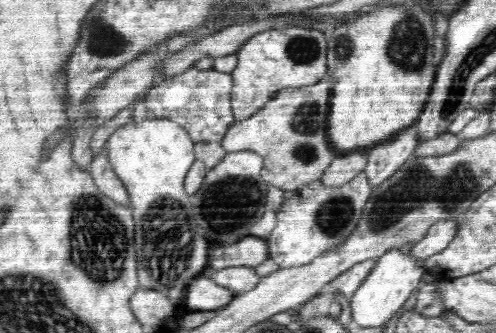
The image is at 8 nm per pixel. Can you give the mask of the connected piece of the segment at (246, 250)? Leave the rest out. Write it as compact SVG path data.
M246 235L240 238L238 243L224 245L224 255L210 259L210 265L214 271L227 267L256 267L269 258L268 242L265 238Z

